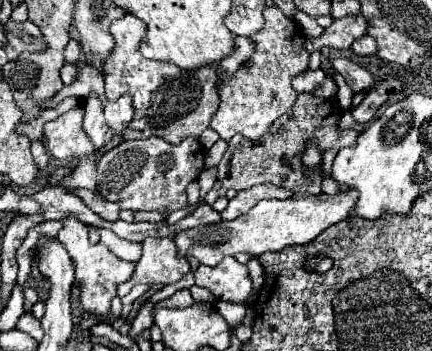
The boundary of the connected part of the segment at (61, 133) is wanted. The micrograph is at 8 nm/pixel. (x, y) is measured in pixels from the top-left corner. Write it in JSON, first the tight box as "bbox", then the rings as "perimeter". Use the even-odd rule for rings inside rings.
{"bbox":[44,108,96,190],"perimeter":[[[72,108],[68,112],[64,112],[62,116],[58,116],[56,120],[44,124],[44,136],[46,136],[46,144],[48,144],[48,152],[62,162],[70,162],[74,166],[74,174],[70,174],[70,178],[66,178],[66,182],[62,182],[64,190],[74,190],[74,188],[88,188],[88,190],[96,190],[96,158],[94,158],[94,144],[90,142],[90,138],[86,136],[86,132],[82,130],[82,118],[84,118],[84,110],[82,108]]]}

